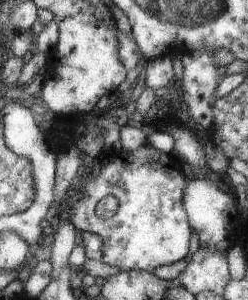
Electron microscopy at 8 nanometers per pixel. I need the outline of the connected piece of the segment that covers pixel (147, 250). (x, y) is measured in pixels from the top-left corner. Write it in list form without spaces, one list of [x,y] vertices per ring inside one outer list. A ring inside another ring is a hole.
[[[146,142],[135,150],[113,150],[108,155],[104,154],[102,162],[99,175],[93,176],[90,170],[81,172],[80,178],[65,197],[68,201],[69,221],[73,223],[75,229],[91,231],[101,237],[103,244],[101,261],[119,267],[121,272],[129,270],[154,272],[158,267],[175,263],[187,256],[192,229],[183,205],[184,191],[187,187],[187,179],[182,173],[183,161]],[[108,194],[116,197],[119,205],[113,217],[103,219],[95,214],[95,205]]]

